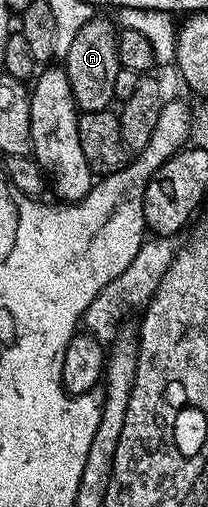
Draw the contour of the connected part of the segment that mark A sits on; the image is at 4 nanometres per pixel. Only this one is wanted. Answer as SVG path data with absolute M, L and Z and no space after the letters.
M93 18L75 35L67 56L63 57L62 67L70 78L76 95L76 106L81 113L102 112L113 107L116 100L114 78L118 78L118 70L121 68L116 45L117 35L115 23L112 25L108 20Z

